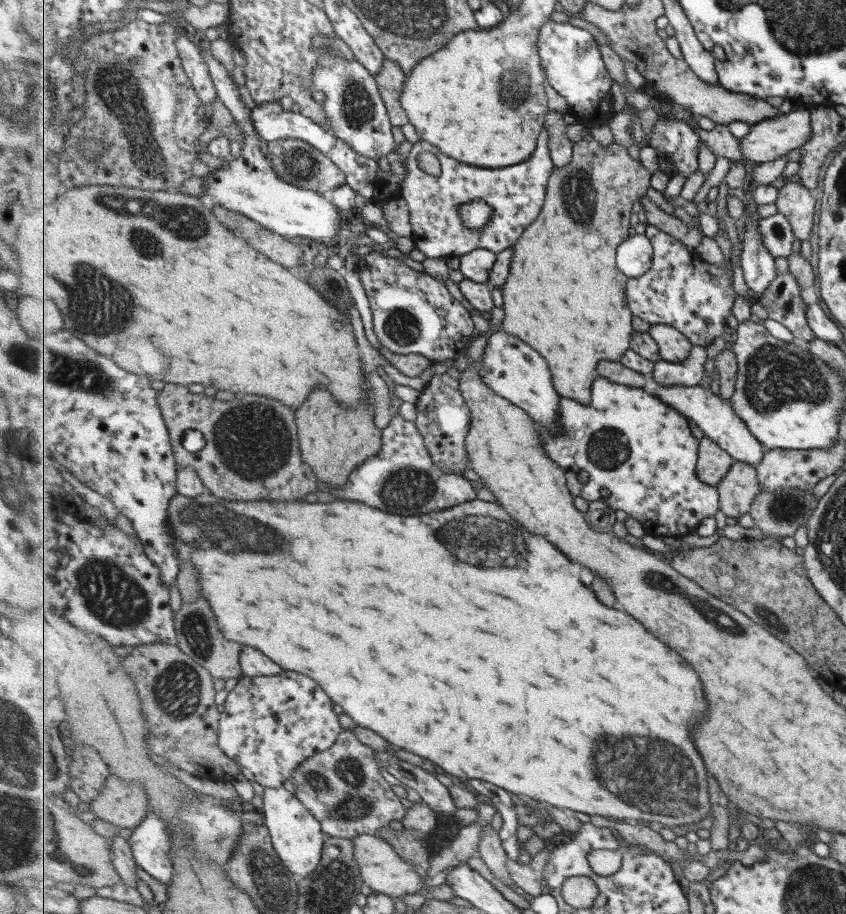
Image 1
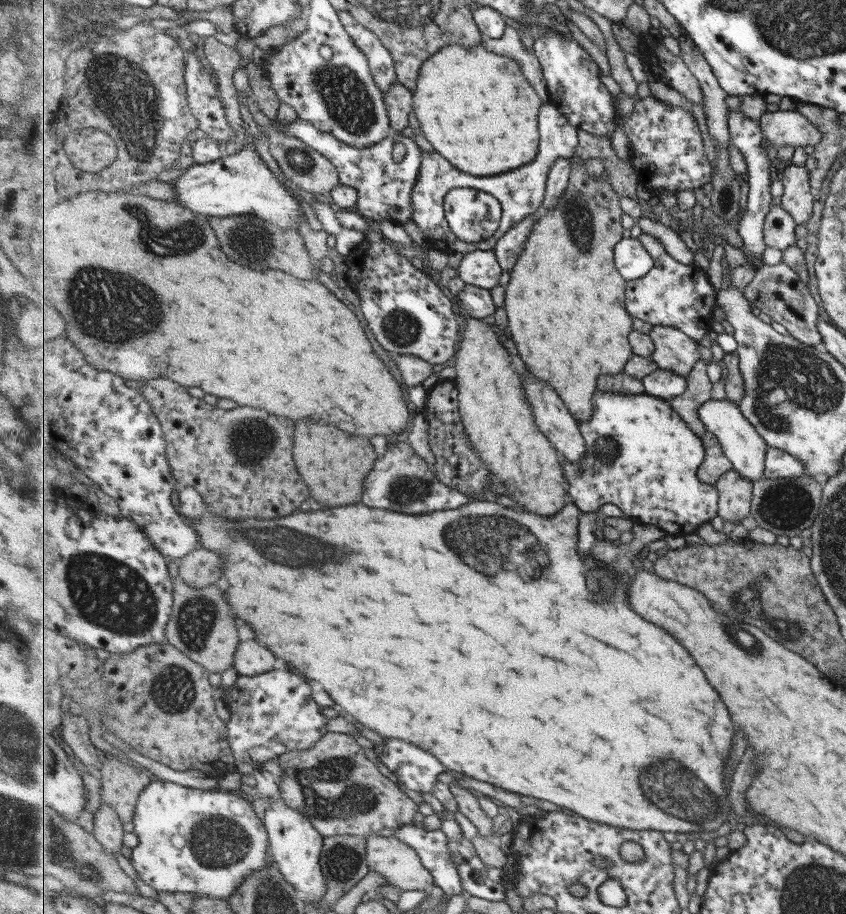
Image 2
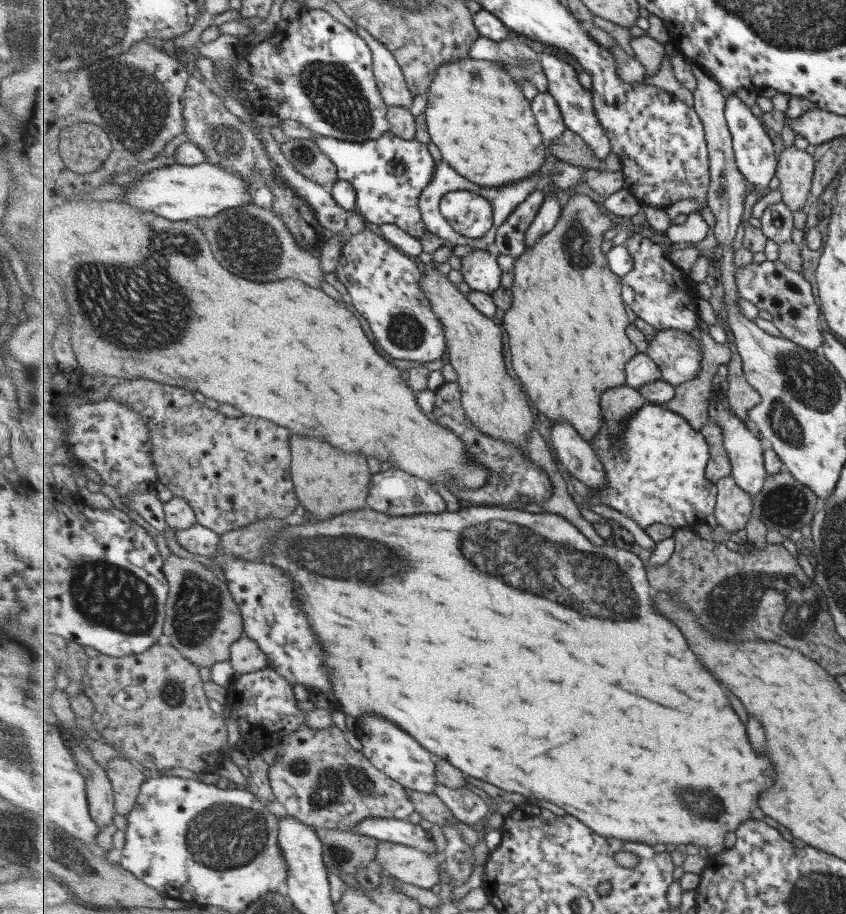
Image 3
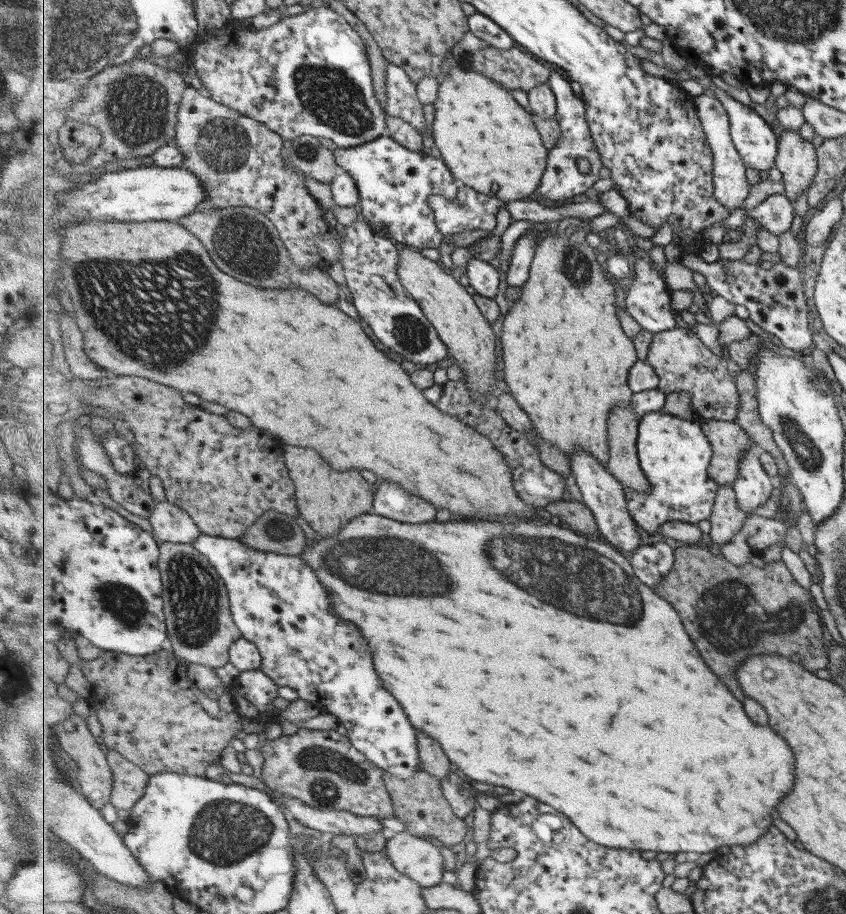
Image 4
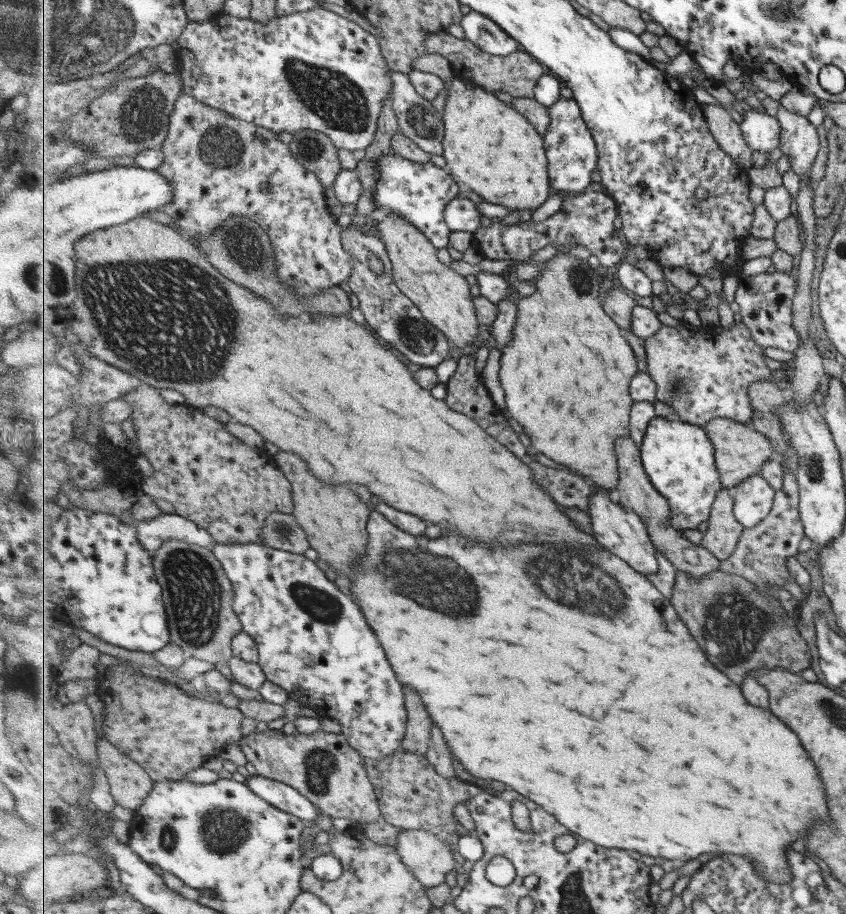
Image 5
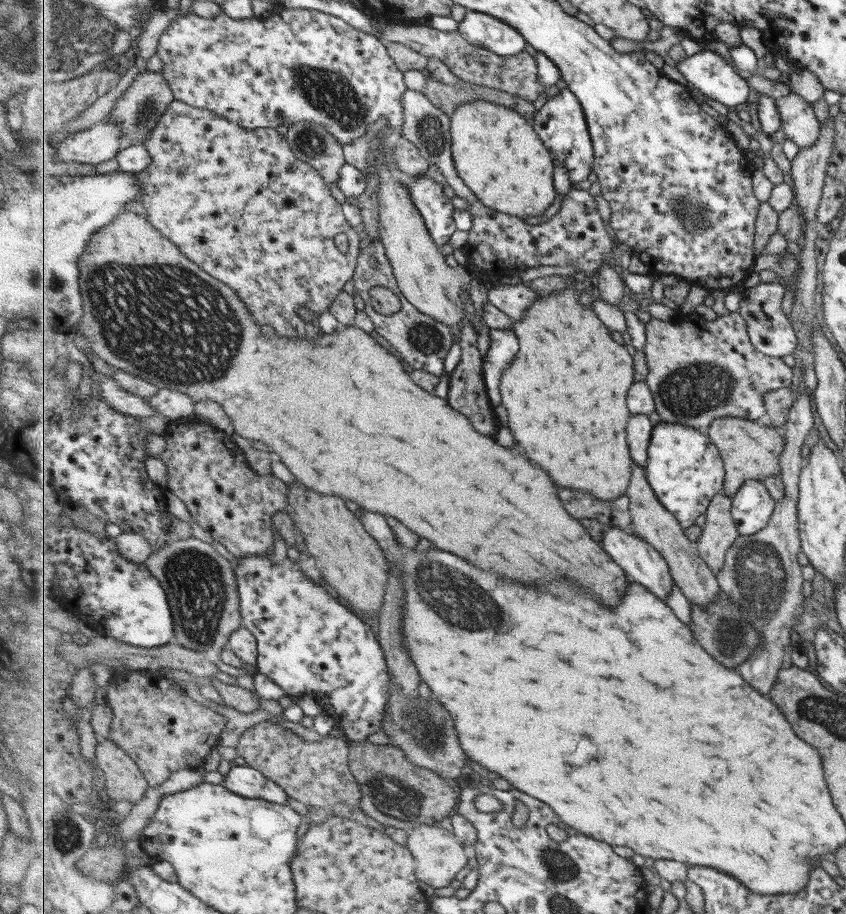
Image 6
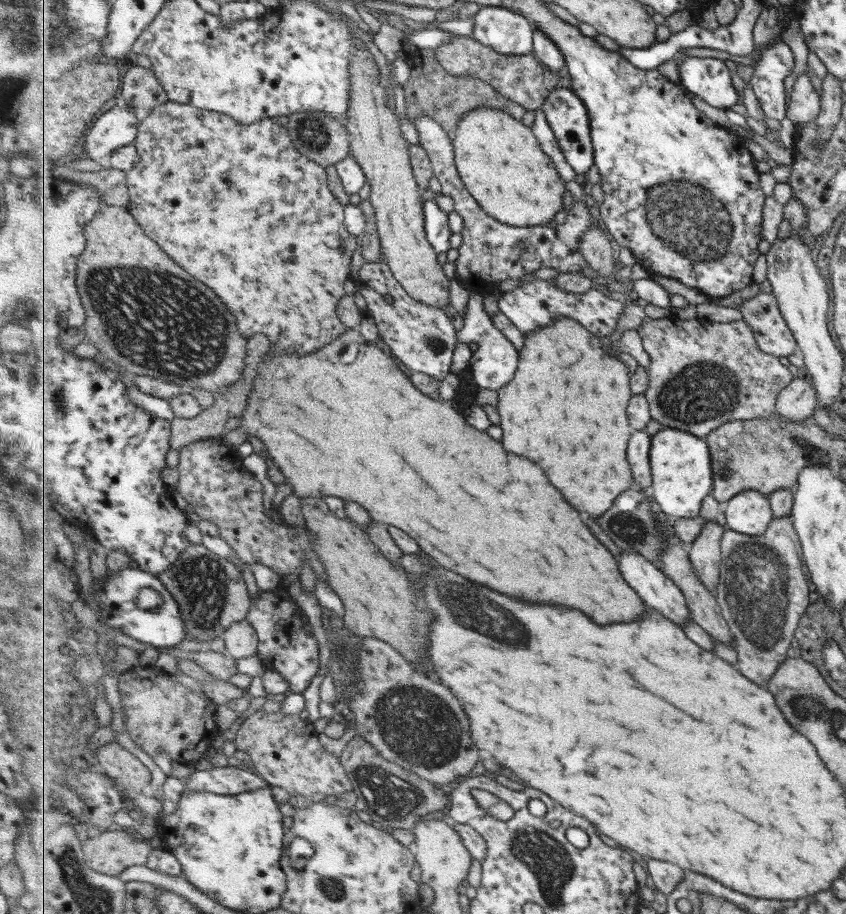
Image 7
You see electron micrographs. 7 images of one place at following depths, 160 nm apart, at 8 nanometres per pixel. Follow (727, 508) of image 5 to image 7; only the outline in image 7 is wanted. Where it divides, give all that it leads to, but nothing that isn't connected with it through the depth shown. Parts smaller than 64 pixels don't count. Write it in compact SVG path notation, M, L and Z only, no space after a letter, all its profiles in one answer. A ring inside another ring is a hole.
M709 521L702 533L689 545L690 559L698 570L699 580L707 590L717 594L723 580L722 544L726 529L719 522Z

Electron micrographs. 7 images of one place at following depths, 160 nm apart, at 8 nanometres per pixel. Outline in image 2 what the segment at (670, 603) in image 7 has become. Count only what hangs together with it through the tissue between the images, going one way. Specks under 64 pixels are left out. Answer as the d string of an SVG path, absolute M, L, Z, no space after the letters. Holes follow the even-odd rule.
M525 372L525 374L521 376L521 380L526 399L530 402L530 406L532 406L537 426L548 435L548 439L553 443L553 446L556 447L561 457L567 458L567 460L573 462L573 464L579 464L588 452L586 440L580 431L580 423L576 416L568 409L566 404L563 404L563 400L559 398L557 390L555 390L549 382L539 380L539 378L535 378L535 376L529 374L529 372Z

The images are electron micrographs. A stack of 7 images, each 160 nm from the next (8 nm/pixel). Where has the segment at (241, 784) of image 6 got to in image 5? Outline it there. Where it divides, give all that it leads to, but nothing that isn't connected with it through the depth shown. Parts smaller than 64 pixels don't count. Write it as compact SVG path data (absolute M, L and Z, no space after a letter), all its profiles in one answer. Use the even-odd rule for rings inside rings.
M258 773L245 781L255 794L272 803L273 806L298 816L305 824L312 824L322 815L322 810L318 806L283 781L273 780Z

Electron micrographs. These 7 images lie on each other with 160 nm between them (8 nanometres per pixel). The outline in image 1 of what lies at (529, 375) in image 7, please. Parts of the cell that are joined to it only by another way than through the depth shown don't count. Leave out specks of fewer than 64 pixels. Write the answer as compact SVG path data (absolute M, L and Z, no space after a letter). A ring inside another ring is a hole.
M587 129L584 139L576 142L574 139L573 156L570 163L565 166L557 167L549 182L549 194L547 194L547 202L545 208L541 211L541 216L537 217L531 225L525 229L525 236L522 236L514 246L513 258L510 268L510 275L507 282L502 287L502 303L503 303L503 319L501 320L501 330L508 332L511 335L517 334L519 338L525 338L525 342L529 342L529 346L537 346L537 350L541 350L541 354L545 354L545 358L549 358L549 366L553 370L554 385L557 386L557 392L561 397L572 398L582 402L584 405L592 403L592 386L596 378L599 376L597 366L601 358L611 358L611 360L621 360L625 352L631 349L632 336L635 332L633 326L634 314L630 309L628 296L628 280L629 277L619 270L617 266L617 248L619 244L629 237L629 230L631 230L631 213L634 212L634 206L639 202L640 198L647 194L647 190L652 187L654 175L641 164L635 160L626 146L617 142L605 146L600 143L591 130Z

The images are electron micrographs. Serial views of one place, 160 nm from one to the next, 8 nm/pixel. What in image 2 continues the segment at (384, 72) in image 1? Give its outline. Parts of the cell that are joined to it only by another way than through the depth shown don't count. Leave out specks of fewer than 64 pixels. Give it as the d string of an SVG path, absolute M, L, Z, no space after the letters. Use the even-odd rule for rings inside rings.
M401 81L394 82L391 88L384 92L384 102L388 108L390 122L394 132L401 132L409 126L409 114L414 111L412 90Z

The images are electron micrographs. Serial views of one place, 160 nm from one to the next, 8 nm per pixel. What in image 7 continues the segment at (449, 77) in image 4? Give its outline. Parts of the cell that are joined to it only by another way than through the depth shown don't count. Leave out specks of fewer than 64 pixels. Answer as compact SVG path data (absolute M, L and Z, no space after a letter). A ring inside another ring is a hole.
M477 108L465 114L456 128L454 149L456 167L460 177L477 198L477 202L492 217L514 227L539 226L553 220L563 206L569 205L565 180L561 178L553 159L544 151L532 127L525 126L519 119L509 116L503 110Z

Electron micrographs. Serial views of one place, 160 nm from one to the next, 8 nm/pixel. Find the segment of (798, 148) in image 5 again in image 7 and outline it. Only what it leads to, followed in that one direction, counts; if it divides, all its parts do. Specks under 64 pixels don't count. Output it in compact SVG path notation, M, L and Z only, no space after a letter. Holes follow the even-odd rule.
M807 75L795 80L789 98L788 120L795 125L812 122L820 109L820 97L815 93Z

